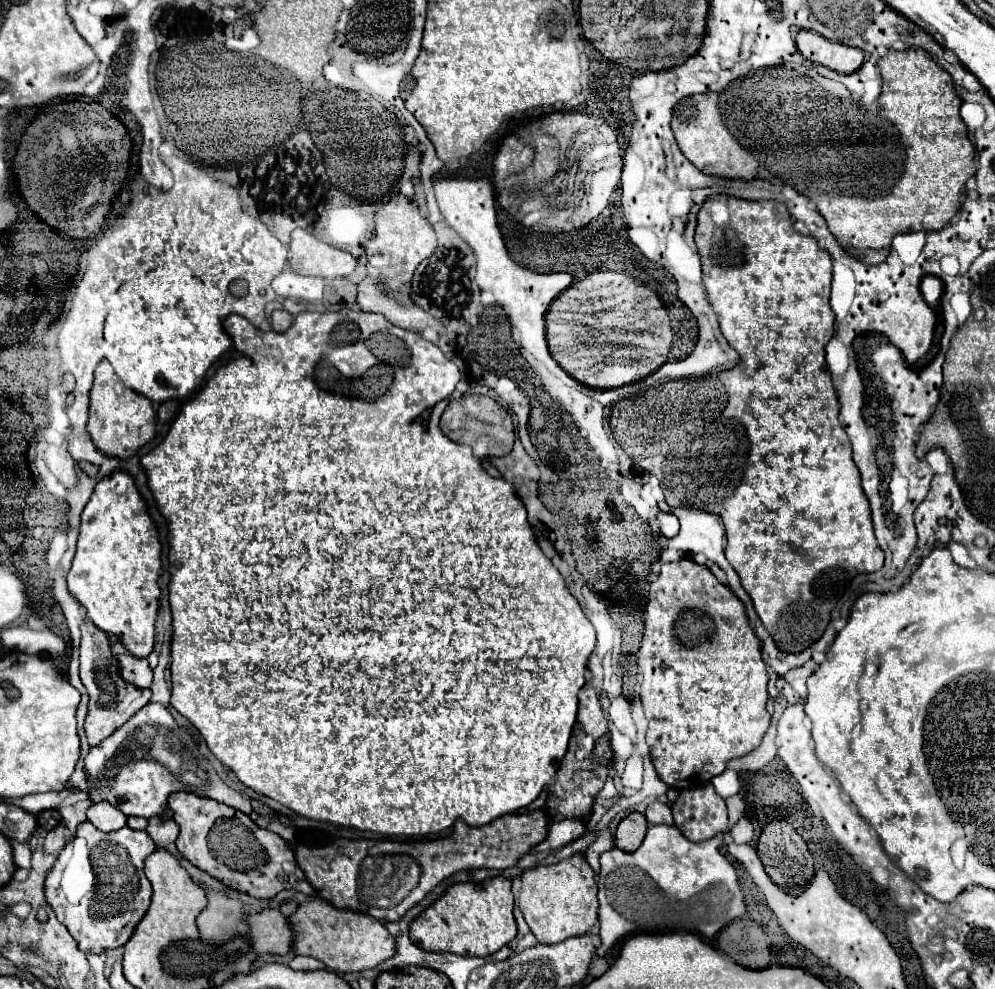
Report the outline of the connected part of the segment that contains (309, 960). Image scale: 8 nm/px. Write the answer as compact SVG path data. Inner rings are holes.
M293 957L289 961L289 967L295 969L295 971L313 971L313 969L325 969L325 965L319 961L319 959L313 959L313 957Z

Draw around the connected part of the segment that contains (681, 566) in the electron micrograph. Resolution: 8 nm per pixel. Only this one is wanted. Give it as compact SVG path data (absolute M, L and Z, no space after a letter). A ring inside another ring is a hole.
M681 559L661 567L655 583L651 583L649 603L645 609L645 633L641 649L637 653L637 665L641 667L641 703L649 721L647 745L651 749L651 761L663 783L673 789L699 787L711 777L725 771L727 761L751 753L769 729L771 715L767 713L767 669L761 657L761 643L749 627L743 603L719 583L719 579L691 559ZM687 609L701 611L711 617L713 631L707 643L695 647L679 647L675 641L675 621Z

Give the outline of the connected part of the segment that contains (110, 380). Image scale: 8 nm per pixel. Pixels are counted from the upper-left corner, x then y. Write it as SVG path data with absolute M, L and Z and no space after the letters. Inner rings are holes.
M103 359L95 369L95 381L89 393L89 421L87 431L95 443L95 447L107 457L119 457L127 461L137 453L139 447L149 443L155 437L155 411L153 403L135 395L129 387L125 387L119 377L113 373L113 367L107 359Z

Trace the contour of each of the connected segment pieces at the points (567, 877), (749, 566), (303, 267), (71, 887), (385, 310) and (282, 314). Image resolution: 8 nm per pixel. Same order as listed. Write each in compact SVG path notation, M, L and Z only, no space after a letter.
M581 853L563 859L557 865L535 867L523 871L521 875L521 893L519 893L519 909L531 929L543 945L555 945L569 937L585 935L597 923L597 883L595 873L587 865Z
M711 195L705 199L697 213L697 227L695 227L695 243L701 257L701 269L703 269L703 285L709 295L711 307L719 317L719 323L723 327L723 335L727 343L737 351L741 361L733 369L725 371L723 377L717 377L719 387L707 389L709 383L697 383L695 377L689 379L671 379L665 383L657 383L655 387L649 387L647 391L639 391L639 395L627 395L627 399L619 399L609 417L611 431L621 445L621 449L643 469L659 477L665 501L669 507L695 507L713 511L723 519L723 525L727 529L727 549L725 557L731 563L731 567L739 573L741 585L753 599L755 611L759 619L763 621L765 629L775 639L777 647L781 651L799 653L805 647L813 645L825 631L829 623L829 615L843 591L843 587L859 573L873 573L883 567L883 551L875 541L873 523L871 523L871 511L869 501L861 489L861 477L859 471L851 459L851 443L847 439L847 433L843 431L843 425L839 423L839 403L835 387L831 387L831 377L825 365L825 345L833 337L835 329L835 313L829 307L829 287L831 287L831 255L827 255L825 249L817 245L813 237L805 237L793 229L793 219L787 211L787 205L779 201L747 201L737 199L729 195Z
M295 229L291 235L289 265L299 275L319 277L347 277L355 271L357 259L347 251L335 249L305 229Z
M89 821L77 827L75 839L71 839L59 853L53 869L45 879L45 903L55 911L57 919L69 929L73 939L79 943L81 951L103 953L115 947L121 947L133 935L137 923L145 915L151 901L151 883L143 873L143 861L157 849L155 841L145 831L135 831L123 827L113 833L103 833L93 827Z
M397 195L389 203L379 205L375 213L375 233L365 247L365 253L369 259L383 257L385 261L381 261L381 265L377 267L371 267L367 277L359 283L357 287L359 307L363 311L381 313L393 325L409 329L409 331L419 333L425 327L435 327L437 319L433 319L421 307L413 305L409 299L413 271L419 267L421 261L429 259L435 253L435 249L437 249L437 237L435 237L433 227L427 223L427 219L419 213L419 209L407 197Z
M285 309L273 311L273 315L271 315L271 327L275 331L283 333L283 331L287 331L291 327L291 323L293 323L293 315L289 311L285 311Z

